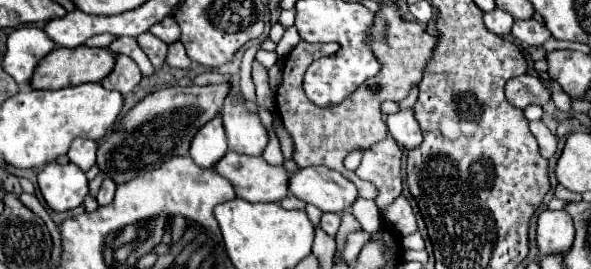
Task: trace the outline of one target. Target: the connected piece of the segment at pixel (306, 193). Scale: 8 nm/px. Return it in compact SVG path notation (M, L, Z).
M304 167L298 173L290 175L290 193L302 199L304 203L316 205L322 213L344 213L358 199L358 189L342 173L336 173L328 167Z

